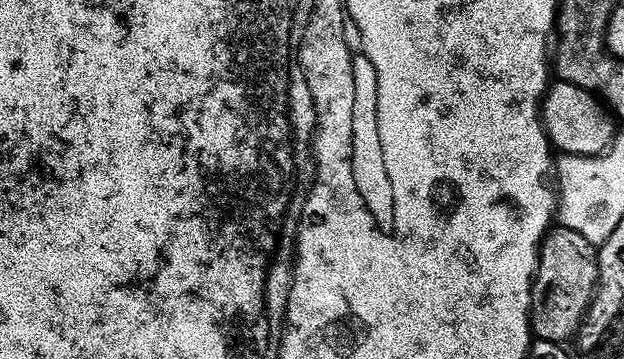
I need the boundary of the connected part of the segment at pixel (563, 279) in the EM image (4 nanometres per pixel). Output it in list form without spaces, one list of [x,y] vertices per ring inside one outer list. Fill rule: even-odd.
[[[562,224],[549,228],[540,243],[536,275],[532,279],[532,332],[539,340],[564,343],[575,338],[576,330],[596,289],[597,246]]]

